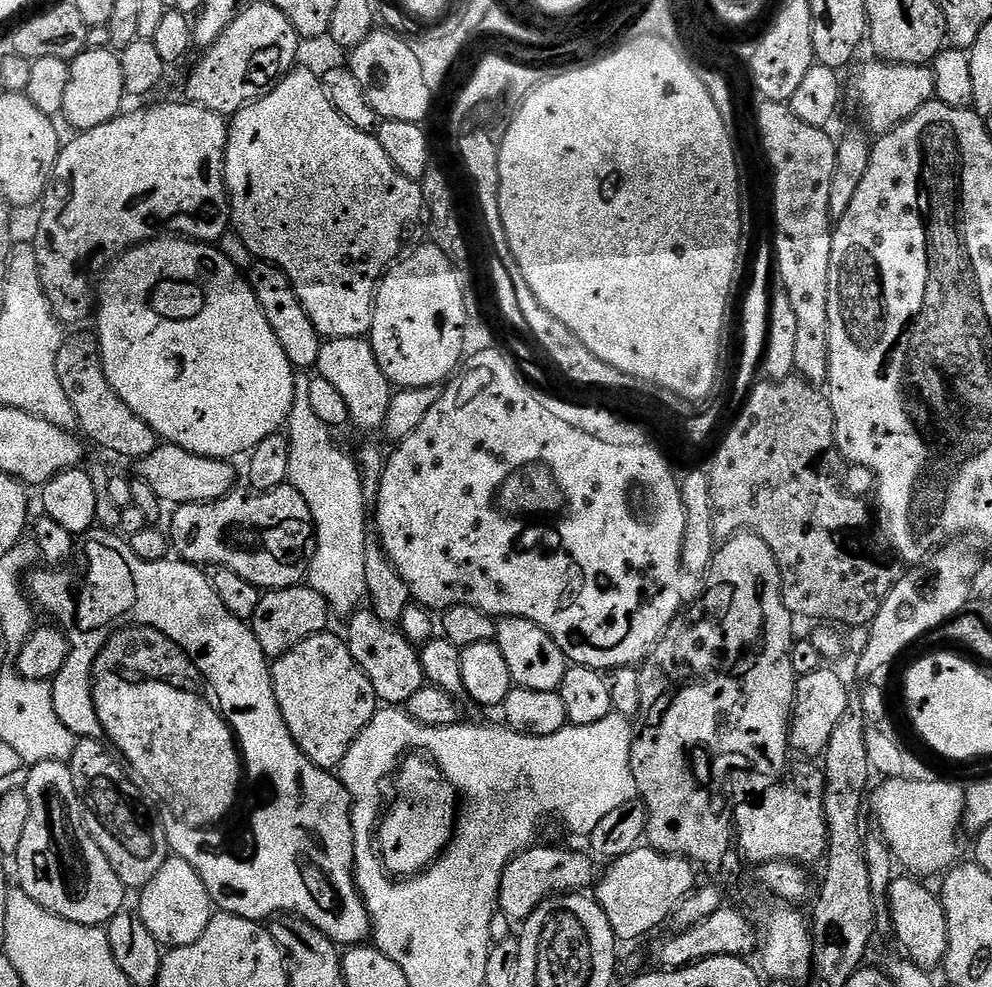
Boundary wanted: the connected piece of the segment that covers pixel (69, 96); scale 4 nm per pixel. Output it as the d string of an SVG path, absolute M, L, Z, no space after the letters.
M87 47L70 61L68 69L70 70L70 82L66 86L66 102L64 103L62 116L69 121L72 127L80 132L85 132L94 126L102 126L116 116L121 115L122 109L125 107L123 104L124 100L126 101L126 93L124 91L120 57L112 48Z

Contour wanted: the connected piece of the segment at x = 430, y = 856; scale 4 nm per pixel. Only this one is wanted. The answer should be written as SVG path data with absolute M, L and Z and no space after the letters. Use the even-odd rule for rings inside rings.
M423 754L409 755L401 763L395 780L396 801L389 808L387 805L378 825L378 851L381 861L396 871L413 871L418 875L439 858L453 839L458 790L444 776L444 771Z

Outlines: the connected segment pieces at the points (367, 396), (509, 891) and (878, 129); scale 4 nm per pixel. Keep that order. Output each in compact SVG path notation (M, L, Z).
M355 336L354 338L325 339L320 345L315 371L330 386L338 389L338 394L346 401L348 419L354 425L372 432L383 429L386 414L390 410L394 385L382 374L378 358L374 358L371 339Z
M533 846L520 852L506 867L498 886L498 912L511 922L523 922L549 896L576 894L593 883L598 876L597 861L587 851L571 852L568 848L540 848Z
M875 63L864 64L857 70L856 81L852 84L852 96L856 99L856 108L860 111L861 118L864 119L863 127L869 133L883 134L913 116L935 97L936 91L931 67L923 64Z

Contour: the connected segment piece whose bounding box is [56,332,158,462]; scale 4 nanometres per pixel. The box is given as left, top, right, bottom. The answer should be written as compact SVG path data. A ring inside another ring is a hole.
M80 332L77 336L69 335L64 345L58 350L56 359L58 382L62 382L62 390L66 390L66 398L70 398L70 406L74 406L75 423L80 423L79 431L89 436L100 448L113 452L116 456L125 456L131 462L139 462L149 456L158 446L156 431L138 418L118 394L110 386L106 378L106 370L102 366L100 341L95 335Z

